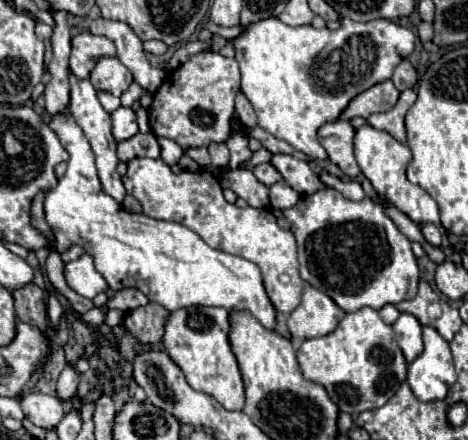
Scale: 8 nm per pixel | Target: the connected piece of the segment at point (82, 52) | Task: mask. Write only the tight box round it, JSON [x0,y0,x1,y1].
[69,33,115,79]

